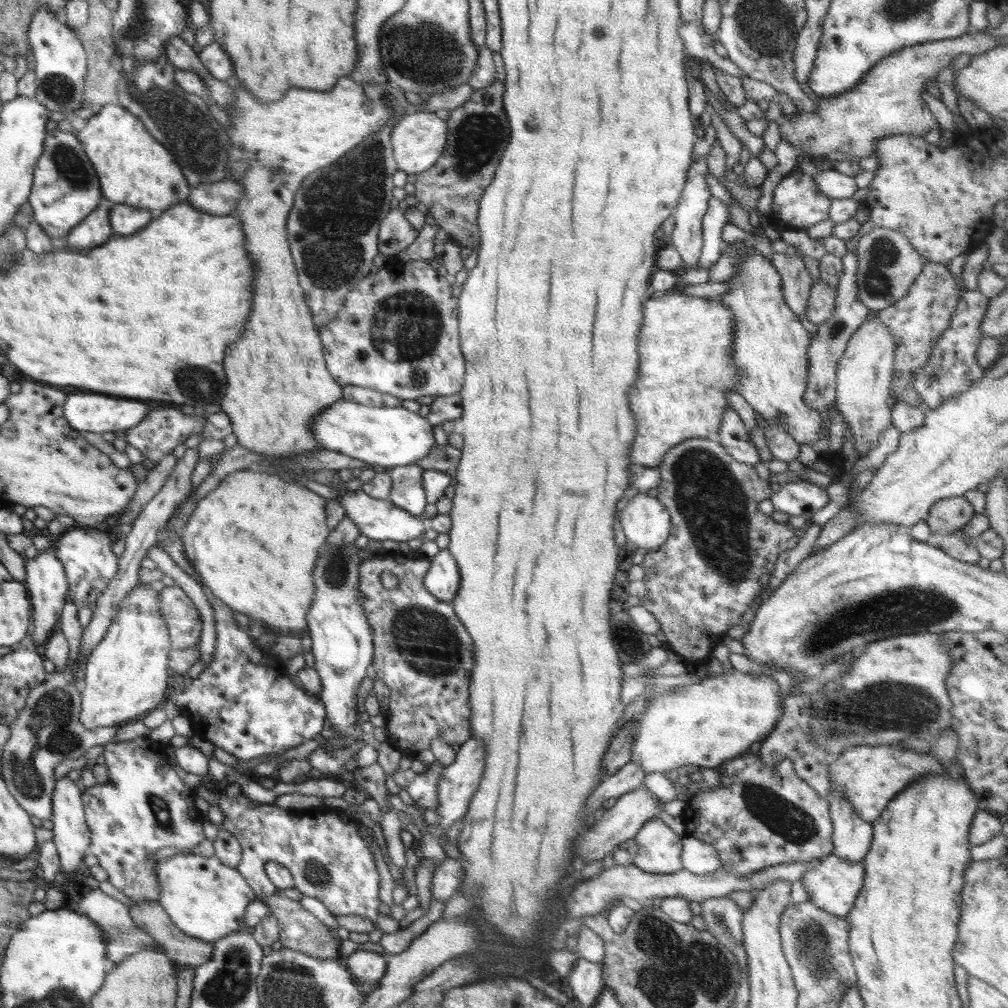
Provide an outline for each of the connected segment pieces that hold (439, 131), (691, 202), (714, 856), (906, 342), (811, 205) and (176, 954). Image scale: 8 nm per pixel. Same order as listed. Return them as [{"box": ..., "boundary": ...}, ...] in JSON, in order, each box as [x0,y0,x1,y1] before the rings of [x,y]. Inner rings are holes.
[{"box":[391,112,447,175],"boundary":[[[410,112],[404,115],[391,132],[391,146],[393,147],[393,158],[397,163],[399,171],[404,171],[406,175],[418,175],[429,170],[441,158],[444,153],[447,133],[446,120],[439,118],[434,112]]]},{"box":[670,158,713,271],"boundary":[[[700,158],[690,166],[687,173],[687,180],[683,188],[683,194],[678,202],[672,218],[675,221],[675,226],[670,232],[672,246],[679,252],[683,264],[680,271],[698,268],[698,257],[703,247],[703,218],[709,208],[709,201],[713,198],[710,193],[710,186],[706,183],[706,176],[709,174],[707,158]]]},{"box":[680,836,722,875],"boundary":[[[683,836],[680,858],[682,858],[682,868],[693,875],[708,874],[722,868],[716,848],[694,837]]]},{"box":[877,262,964,402],"boundary":[[[926,262],[922,273],[915,279],[913,286],[910,286],[906,296],[892,306],[877,311],[878,319],[890,327],[890,333],[896,343],[891,381],[896,402],[900,402],[899,394],[909,388],[914,371],[926,365],[930,359],[930,351],[936,345],[936,339],[949,326],[962,291],[964,290],[957,288],[948,265],[942,262]]]},{"box":[769,176,832,230],"boundary":[[[786,176],[775,189],[769,217],[777,230],[806,229],[829,219],[832,199],[817,190],[810,176]]]},{"box":[128,902,213,968],"boundary":[[[135,902],[134,906],[128,906],[128,912],[134,924],[150,934],[176,964],[196,968],[212,957],[213,944],[184,934],[160,903]]]}]

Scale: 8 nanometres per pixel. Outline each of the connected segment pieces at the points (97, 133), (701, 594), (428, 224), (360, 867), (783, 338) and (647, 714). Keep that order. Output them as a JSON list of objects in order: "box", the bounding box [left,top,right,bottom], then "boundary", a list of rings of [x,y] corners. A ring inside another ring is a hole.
[{"box":[76,104,191,219],"boundary":[[[106,104],[88,119],[86,126],[76,135],[88,158],[92,160],[93,167],[97,168],[98,178],[102,178],[102,194],[106,194],[106,200],[116,202],[115,205],[150,210],[154,219],[172,206],[187,201],[191,188],[188,186],[180,165],[175,162],[173,154],[170,154],[158,140],[148,133],[145,124],[137,115],[127,111],[123,106]]]},{"box":[640,438,800,666],"boundary":[[[690,438],[674,445],[670,450],[667,450],[657,468],[661,474],[660,483],[657,486],[657,499],[664,505],[670,515],[670,535],[658,549],[647,550],[646,555],[644,555],[644,561],[641,566],[646,571],[643,581],[648,592],[646,598],[640,602],[640,606],[647,609],[657,619],[660,629],[666,639],[668,639],[667,648],[674,651],[676,655],[683,657],[683,661],[687,666],[699,665],[711,657],[712,649],[717,644],[722,643],[724,634],[740,623],[741,616],[749,610],[754,599],[763,590],[762,584],[759,582],[760,576],[773,572],[778,555],[785,550],[794,548],[798,544],[800,532],[789,523],[776,523],[774,519],[760,511],[758,504],[762,500],[768,500],[773,495],[769,480],[760,478],[753,465],[738,462],[738,460],[732,458],[715,438]]]},{"box":[395,214,440,262],"boundary":[[[427,214],[425,216],[425,225],[418,232],[418,236],[410,246],[407,246],[402,252],[399,252],[395,259],[401,262],[411,262],[417,260],[431,261],[435,257],[434,237],[440,229],[436,224],[434,216]]]},{"box":[217,786,400,935],"boundary":[[[225,786],[217,793],[218,806],[224,814],[224,819],[218,824],[218,830],[232,832],[234,838],[242,846],[242,858],[235,866],[236,870],[246,879],[248,886],[255,893],[256,899],[263,902],[263,898],[275,894],[277,889],[265,873],[267,862],[280,862],[292,873],[294,888],[298,888],[304,896],[318,898],[334,915],[358,914],[364,916],[374,924],[376,930],[383,935],[392,934],[400,930],[400,924],[390,915],[382,915],[378,910],[382,906],[378,884],[380,876],[376,868],[376,861],[368,843],[362,838],[356,820],[344,812],[344,818],[336,812],[332,814],[314,814],[302,818],[300,812],[278,807],[275,803],[261,803],[253,799],[251,792],[243,791],[237,796],[226,797]]]},{"box":[716,245,821,444],"boundary":[[[751,245],[742,255],[735,274],[727,282],[728,291],[716,299],[724,304],[732,318],[732,355],[738,368],[736,388],[752,409],[766,421],[778,421],[798,444],[812,444],[820,439],[821,419],[804,402],[808,387],[811,334],[785,304],[778,272],[770,260]]]},{"box":[630,672,785,772],"boundary":[[[728,672],[717,677],[708,677],[700,684],[680,686],[653,698],[639,715],[634,727],[634,741],[630,750],[630,762],[644,772],[665,772],[683,766],[719,768],[727,761],[749,752],[751,744],[763,741],[774,730],[782,713],[785,700],[780,698],[779,685],[767,676]]]}]

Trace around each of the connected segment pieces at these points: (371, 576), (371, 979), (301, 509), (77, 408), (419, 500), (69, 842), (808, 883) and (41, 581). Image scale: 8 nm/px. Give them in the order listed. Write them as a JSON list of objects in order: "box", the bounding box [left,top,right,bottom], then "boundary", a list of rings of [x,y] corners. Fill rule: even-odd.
[{"box":[356,556,475,753],"boundary":[[[376,556],[372,559],[362,560],[360,569],[358,569],[358,580],[360,580],[360,583],[356,585],[359,592],[358,602],[360,603],[360,606],[362,606],[364,615],[366,615],[368,625],[372,628],[371,632],[374,632],[372,666],[374,666],[374,670],[376,672],[376,680],[382,680],[382,682],[390,688],[390,691],[392,691],[390,696],[388,696],[388,700],[390,700],[388,709],[385,711],[385,729],[386,732],[388,732],[386,744],[396,751],[412,751],[417,753],[423,750],[428,750],[434,738],[439,738],[450,746],[454,744],[462,745],[463,742],[470,739],[472,735],[472,731],[470,731],[470,714],[472,714],[472,709],[470,709],[469,689],[475,664],[473,641],[471,640],[468,632],[466,632],[462,622],[458,619],[458,615],[455,614],[454,607],[452,607],[451,603],[438,600],[436,597],[432,596],[428,590],[426,590],[423,580],[431,565],[431,560],[428,560],[428,557],[416,556],[416,560],[410,560],[410,556],[407,556],[406,558],[394,558],[394,562],[392,562],[392,572],[394,572],[394,576],[397,576],[399,582],[395,589],[386,589],[382,586],[382,582],[380,580],[380,574],[382,574],[384,570],[388,570],[388,572],[390,572],[390,560],[392,560],[392,556]]]},{"box":[342,950,387,990],"boundary":[[[357,950],[342,962],[354,976],[360,990],[374,990],[386,972],[387,956],[373,950]]]},{"box":[180,469,331,637],"boundary":[[[242,469],[226,475],[226,478],[220,481],[220,484],[208,493],[204,498],[199,498],[196,509],[192,511],[190,519],[180,534],[184,545],[184,553],[190,561],[190,565],[194,566],[194,571],[198,573],[198,577],[204,581],[206,588],[210,589],[210,593],[228,605],[231,610],[243,613],[251,617],[251,620],[264,621],[270,626],[270,629],[276,633],[276,636],[286,636],[285,634],[294,633],[296,637],[302,637],[307,627],[306,615],[310,609],[310,605],[315,599],[316,585],[314,585],[312,570],[316,560],[318,560],[318,552],[321,547],[326,544],[328,535],[331,531],[326,524],[326,498],[316,494],[312,490],[308,490],[299,483],[286,482],[278,475],[267,474],[263,470]]]},{"box":[65,392,149,433],"boundary":[[[90,392],[68,394],[65,403],[65,418],[69,420],[70,426],[74,430],[82,432],[114,433],[118,430],[130,429],[141,424],[149,412],[147,406],[140,402],[112,398],[112,396],[104,396],[104,394],[90,394]]]},{"box":[388,464,428,518],"boundary":[[[412,464],[395,466],[388,472],[391,476],[389,502],[420,518],[428,501],[423,484],[423,468]]]},{"box":[52,776,90,876],"boundary":[[[64,776],[55,781],[54,792],[52,793],[52,832],[55,846],[61,861],[61,870],[69,873],[71,876],[77,874],[80,864],[88,854],[88,845],[90,845],[90,830],[86,824],[83,802],[81,799],[82,791],[78,789],[74,781]]]},{"box":[801,855,865,918],"boundary":[[[827,855],[818,865],[814,866],[814,869],[806,871],[802,875],[801,881],[808,893],[808,902],[812,902],[820,910],[824,910],[834,918],[846,918],[862,890],[864,877],[865,870],[862,862],[846,862],[839,856]]]},{"box":[26,541,69,650],"boundary":[[[56,541],[50,543],[50,547],[44,551],[38,551],[38,555],[32,559],[26,558],[26,586],[29,586],[30,598],[33,599],[33,626],[30,628],[30,638],[34,645],[42,650],[52,633],[58,628],[60,614],[63,612],[66,596],[69,594],[69,577],[65,571],[65,565],[57,557]]]}]

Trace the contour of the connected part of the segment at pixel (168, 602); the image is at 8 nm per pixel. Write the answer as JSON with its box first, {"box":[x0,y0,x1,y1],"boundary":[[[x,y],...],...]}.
{"box":[158,586,202,650],"boundary":[[[162,586],[158,596],[161,614],[167,621],[171,647],[189,650],[198,647],[202,620],[191,598],[178,586]]]}

